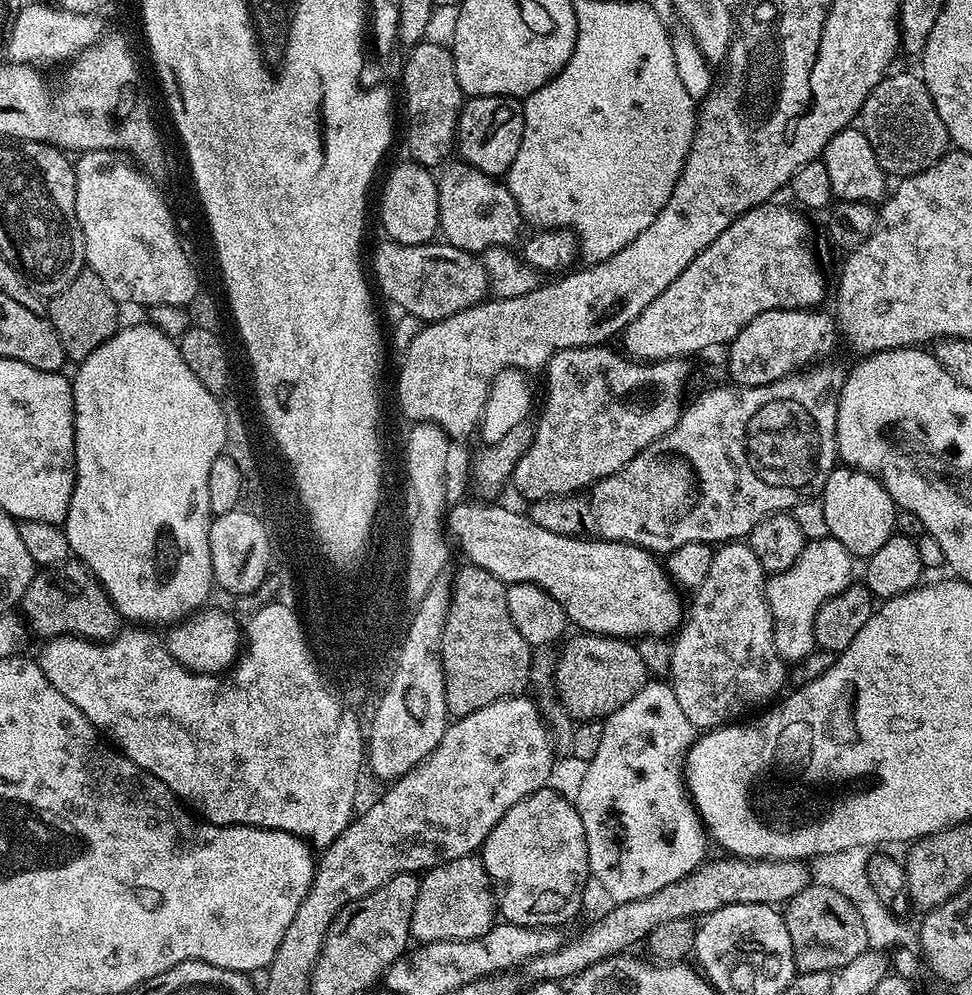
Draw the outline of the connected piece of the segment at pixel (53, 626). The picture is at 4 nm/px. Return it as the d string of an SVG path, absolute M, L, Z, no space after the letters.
M65 562L55 571L37 571L18 608L33 637L83 636L85 640L103 642L111 640L122 628L122 618L112 599L91 570L79 562Z

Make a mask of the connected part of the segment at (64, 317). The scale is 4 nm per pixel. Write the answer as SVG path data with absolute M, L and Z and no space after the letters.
M91 270L80 272L78 278L74 278L74 282L66 286L66 290L47 301L46 307L54 330L58 330L65 357L73 362L85 360L91 352L98 350L98 346L109 340L122 324L121 309L115 298L110 290L106 290L102 278L98 278L98 274Z

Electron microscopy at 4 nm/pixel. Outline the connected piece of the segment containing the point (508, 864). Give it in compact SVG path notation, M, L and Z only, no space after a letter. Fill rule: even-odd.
M552 786L539 788L534 794L522 798L522 802L510 806L510 810L506 810L506 814L502 814L502 818L496 823L494 830L490 830L490 834L484 839L484 846L480 849L478 855L484 862L484 868L488 872L488 879L498 885L498 912L507 923L526 926L527 928L560 928L564 926L567 920L572 920L579 914L580 903L584 900L584 883L589 883L590 880L586 834L582 826L582 818L576 812L575 803L569 797L567 800L562 793L555 792Z

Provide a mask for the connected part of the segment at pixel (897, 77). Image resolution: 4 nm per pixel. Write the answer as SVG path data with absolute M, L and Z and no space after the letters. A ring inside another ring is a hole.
M915 71L895 72L885 76L866 98L862 109L862 131L870 146L874 146L885 173L903 178L937 164L950 151L950 141L946 122L942 122L934 98L930 98L930 90L926 90L924 77Z

